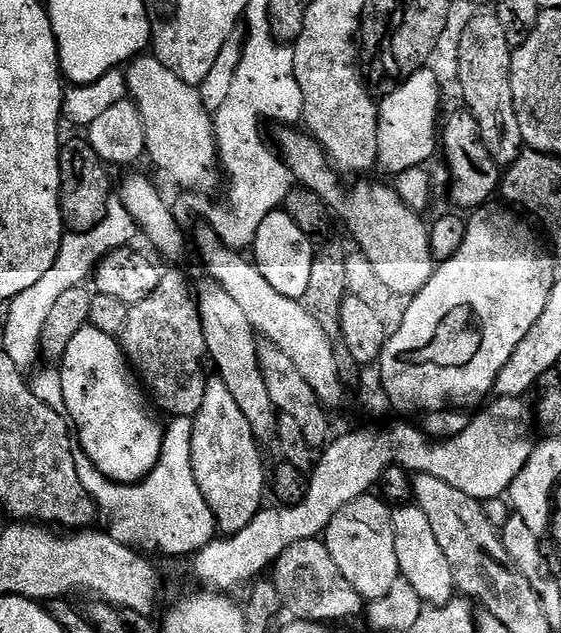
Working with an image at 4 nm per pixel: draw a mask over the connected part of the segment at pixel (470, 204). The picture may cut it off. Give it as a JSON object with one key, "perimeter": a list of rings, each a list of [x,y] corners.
{"perimeter":[[[468,109],[450,115],[444,120],[439,133],[439,147],[441,151],[445,150],[445,163],[449,166],[449,195],[453,198],[455,206],[462,207],[457,209],[472,213],[498,194],[502,168],[497,166],[491,153],[487,153],[487,145],[483,145],[479,125]]]}

